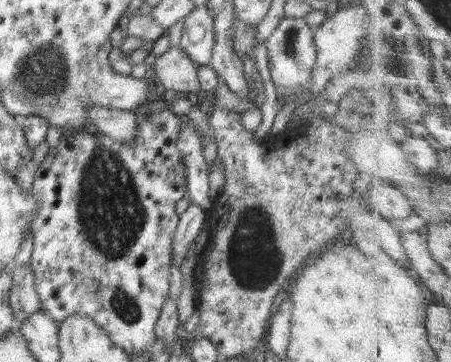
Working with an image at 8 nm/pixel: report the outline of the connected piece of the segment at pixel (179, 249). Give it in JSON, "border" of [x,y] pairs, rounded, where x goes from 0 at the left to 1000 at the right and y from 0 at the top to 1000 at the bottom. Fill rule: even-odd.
{"border":[[[426,564],[397,594],[397,602],[384,652],[379,729],[399,740],[419,674],[443,646],[452,619],[459,619],[457,580]]]}

